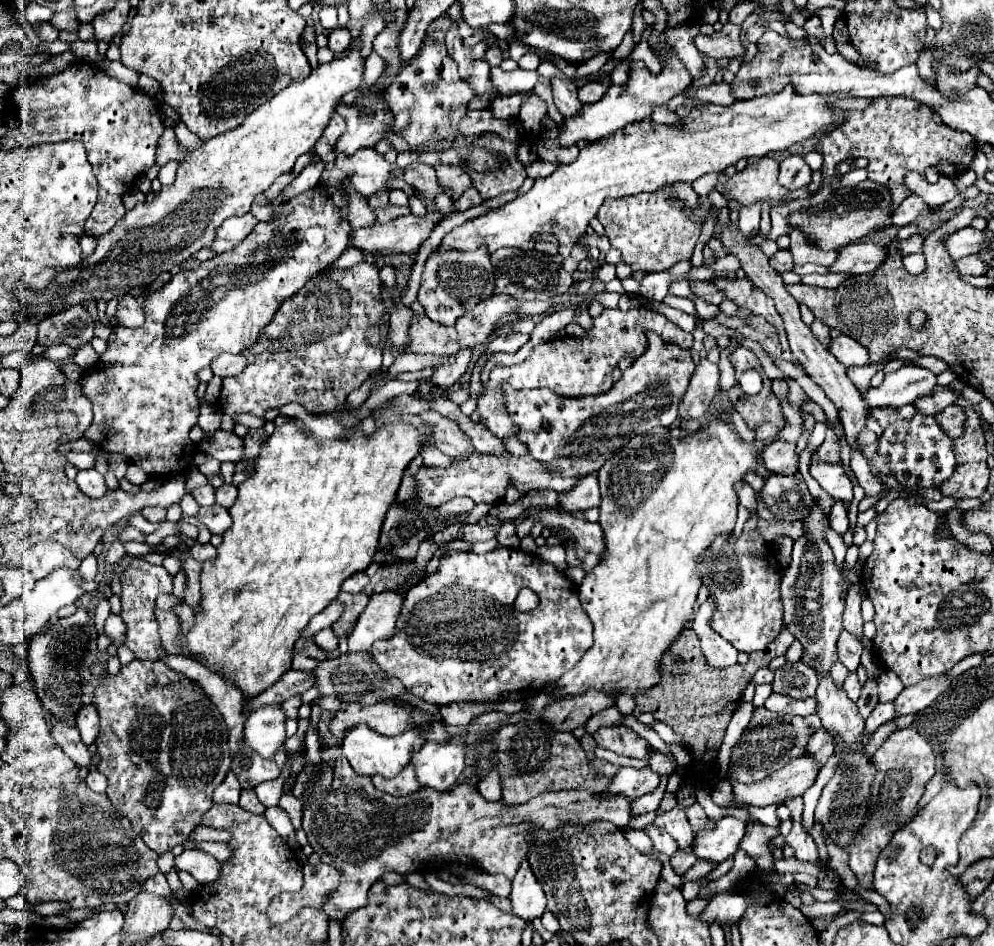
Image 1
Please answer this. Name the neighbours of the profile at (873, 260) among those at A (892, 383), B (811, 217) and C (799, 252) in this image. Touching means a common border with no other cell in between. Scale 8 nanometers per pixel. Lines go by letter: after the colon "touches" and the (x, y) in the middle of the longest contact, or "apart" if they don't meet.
A: apart
B: touches (849, 244)
C: touches (835, 260)

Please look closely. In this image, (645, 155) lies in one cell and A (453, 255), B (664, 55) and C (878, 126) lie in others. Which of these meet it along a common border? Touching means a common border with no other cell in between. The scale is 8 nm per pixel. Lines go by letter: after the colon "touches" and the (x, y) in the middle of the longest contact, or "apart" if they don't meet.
A: touches (467, 250)
B: touches (621, 128)
C: touches (829, 129)

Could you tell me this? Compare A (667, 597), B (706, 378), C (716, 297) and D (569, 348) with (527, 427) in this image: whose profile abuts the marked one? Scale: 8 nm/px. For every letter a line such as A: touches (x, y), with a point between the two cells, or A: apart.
A: touches (608, 459)
B: touches (685, 391)
C: apart
D: touches (540, 388)

